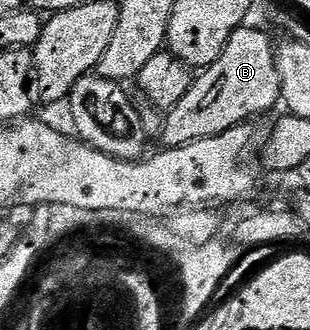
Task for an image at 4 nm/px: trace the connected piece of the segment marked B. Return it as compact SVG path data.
M237 28L228 38L220 58L197 73L188 94L165 113L161 143L167 148L179 148L194 140L223 136L237 124L253 121L262 116L282 99L282 83L278 73L278 60L274 57L275 41L258 28Z

